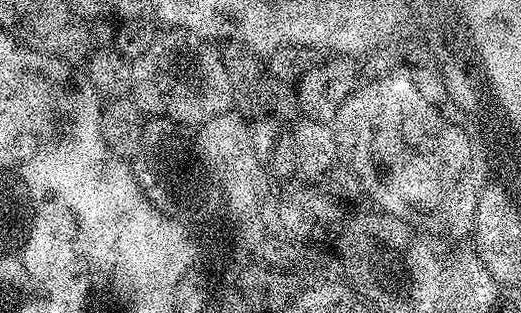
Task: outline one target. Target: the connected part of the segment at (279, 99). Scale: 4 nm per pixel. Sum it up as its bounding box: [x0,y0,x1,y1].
[221,44,306,125]

